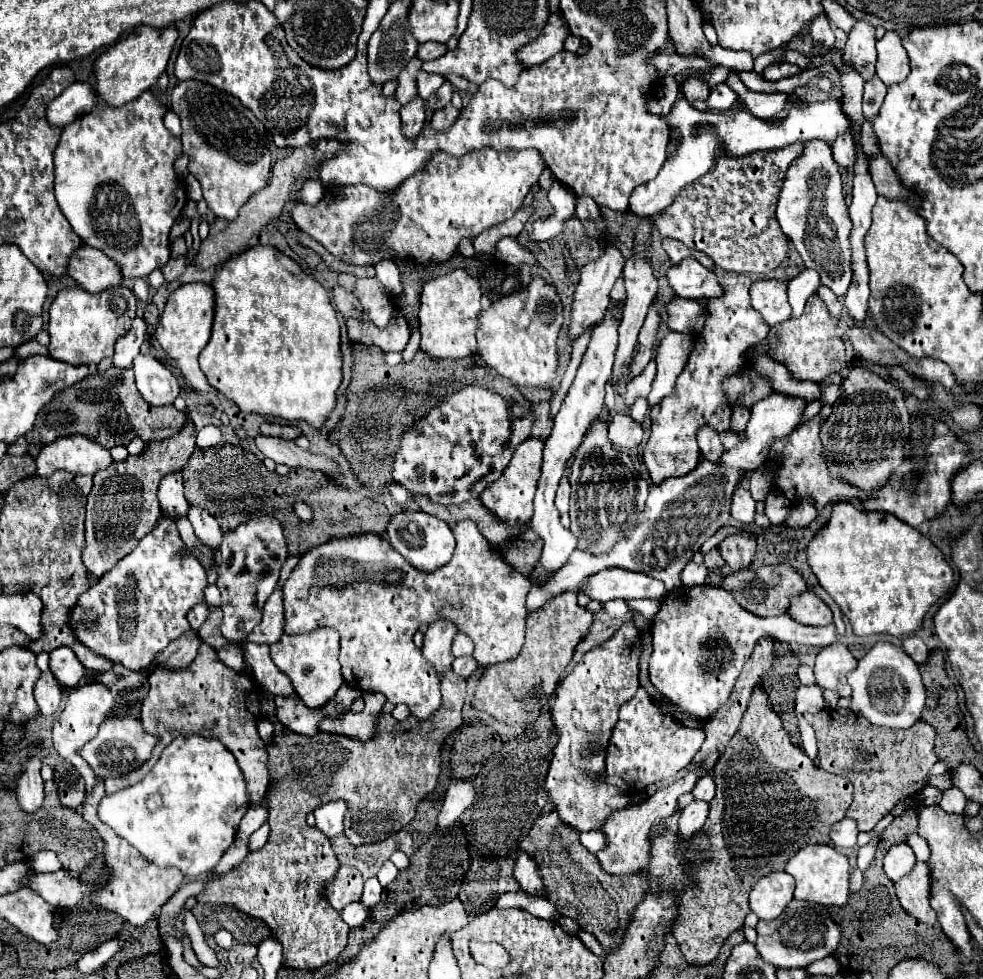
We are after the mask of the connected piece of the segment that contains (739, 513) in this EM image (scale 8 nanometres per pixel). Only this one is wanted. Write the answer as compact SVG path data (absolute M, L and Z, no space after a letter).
M739 487L733 495L733 505L731 505L731 517L737 519L739 523L753 523L755 519L755 501L749 491Z

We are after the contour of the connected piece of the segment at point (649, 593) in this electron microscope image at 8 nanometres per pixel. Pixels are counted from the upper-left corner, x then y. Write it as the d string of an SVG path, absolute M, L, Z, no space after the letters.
M607 569L589 577L579 593L585 593L599 603L607 603L611 599L663 599L667 589L649 575L627 569Z

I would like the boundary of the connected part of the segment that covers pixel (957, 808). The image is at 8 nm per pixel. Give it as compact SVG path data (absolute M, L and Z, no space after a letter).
M951 787L943 793L943 799L939 801L941 809L947 811L947 813L957 813L957 815L963 815L963 809L965 809L965 803L967 803L967 797L957 789L957 787Z

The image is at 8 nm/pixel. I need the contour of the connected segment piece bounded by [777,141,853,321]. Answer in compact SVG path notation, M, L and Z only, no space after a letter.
M825 141L805 143L803 155L789 167L777 203L777 221L783 233L799 251L805 267L819 273L821 287L817 289L817 295L827 303L829 313L833 313L833 317L841 321L845 317L845 307L837 301L837 297L843 297L853 281L849 243L851 219L849 207L843 197L839 165L833 161L831 147Z

